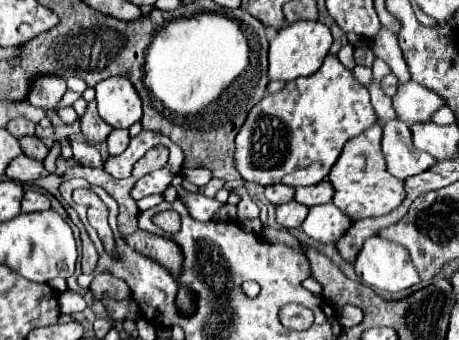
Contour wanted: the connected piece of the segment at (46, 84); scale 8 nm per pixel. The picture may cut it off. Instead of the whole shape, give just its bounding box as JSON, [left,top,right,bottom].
[27,75,67,109]

